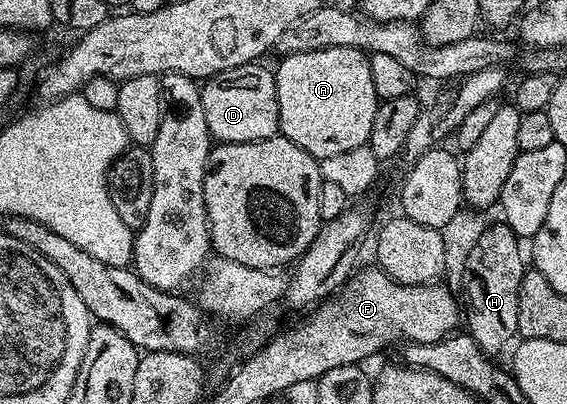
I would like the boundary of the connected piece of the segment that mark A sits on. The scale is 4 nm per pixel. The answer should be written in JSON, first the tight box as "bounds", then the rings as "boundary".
{"bounds":[275,47,379,158],"boundary":[[[327,47],[323,51],[287,53],[275,65],[280,136],[291,139],[315,158],[339,155],[368,142],[379,98],[371,83],[369,58],[360,49]]]}

